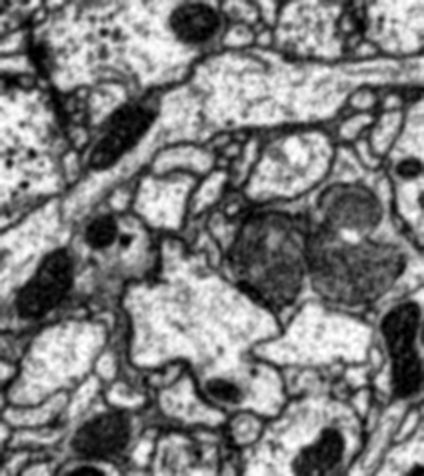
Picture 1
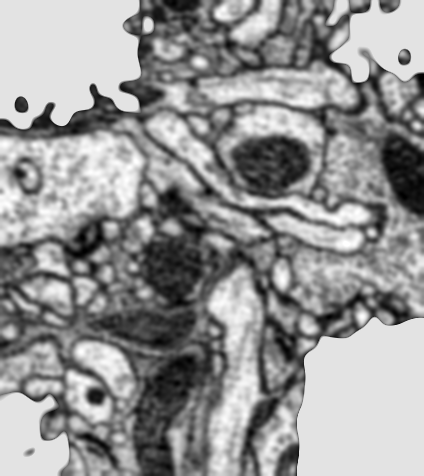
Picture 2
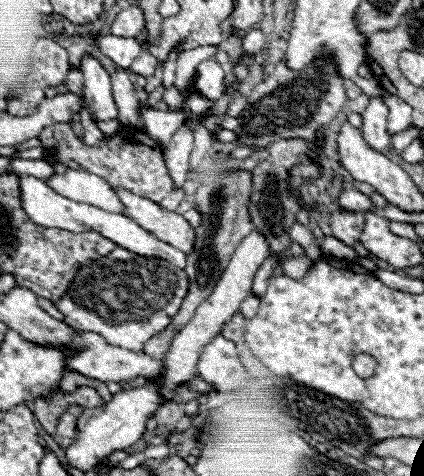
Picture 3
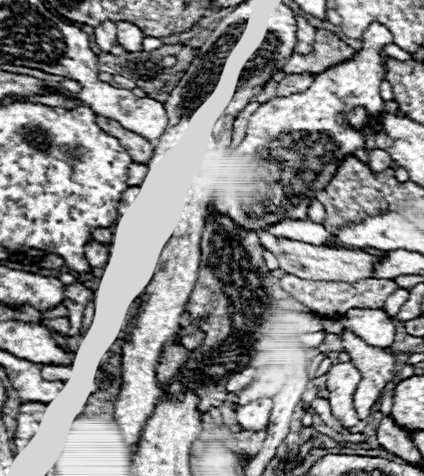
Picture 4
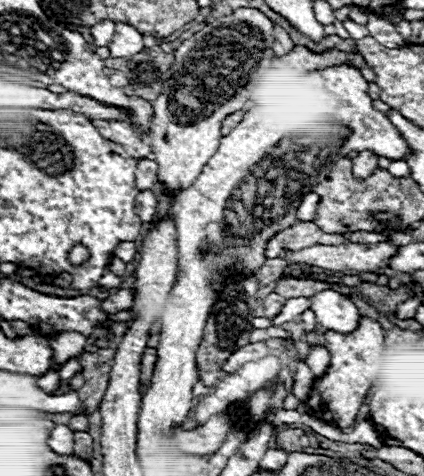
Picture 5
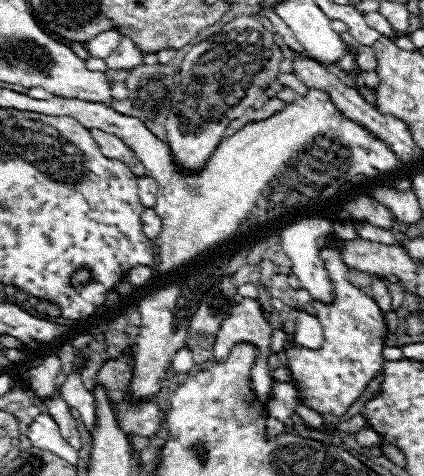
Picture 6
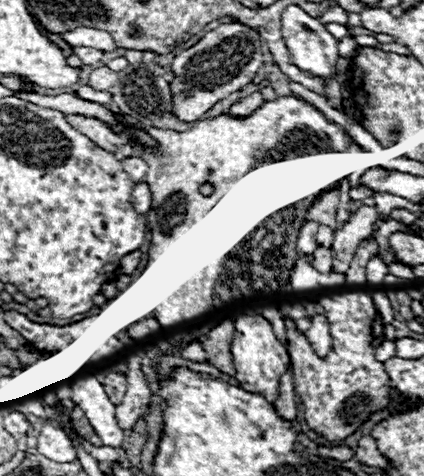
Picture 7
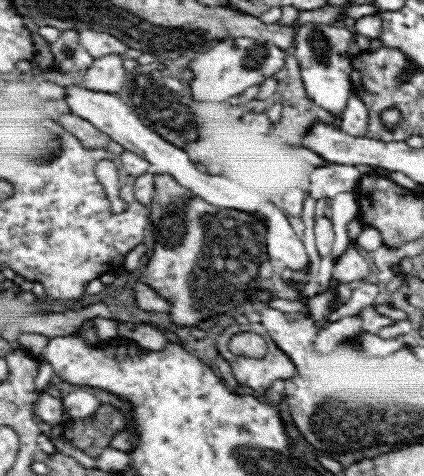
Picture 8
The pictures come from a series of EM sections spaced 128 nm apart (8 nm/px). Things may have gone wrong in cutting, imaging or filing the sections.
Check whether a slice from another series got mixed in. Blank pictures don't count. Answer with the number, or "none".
1

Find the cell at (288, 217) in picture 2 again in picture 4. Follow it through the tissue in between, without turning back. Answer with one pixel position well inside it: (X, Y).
(401, 262)

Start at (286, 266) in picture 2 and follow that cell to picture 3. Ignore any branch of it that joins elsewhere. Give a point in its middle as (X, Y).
(178, 151)

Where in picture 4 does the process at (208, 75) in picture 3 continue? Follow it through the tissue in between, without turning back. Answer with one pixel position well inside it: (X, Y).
(253, 418)

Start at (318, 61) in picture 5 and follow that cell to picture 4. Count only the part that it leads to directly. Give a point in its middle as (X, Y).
(328, 51)

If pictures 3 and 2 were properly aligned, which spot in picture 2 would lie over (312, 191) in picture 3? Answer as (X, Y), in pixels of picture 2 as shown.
(130, 310)

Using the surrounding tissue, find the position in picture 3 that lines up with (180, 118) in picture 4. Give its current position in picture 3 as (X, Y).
(193, 363)

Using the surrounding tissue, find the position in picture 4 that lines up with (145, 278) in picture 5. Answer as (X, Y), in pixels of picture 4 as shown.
(155, 293)

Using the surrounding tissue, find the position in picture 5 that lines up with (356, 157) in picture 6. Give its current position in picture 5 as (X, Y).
(353, 136)

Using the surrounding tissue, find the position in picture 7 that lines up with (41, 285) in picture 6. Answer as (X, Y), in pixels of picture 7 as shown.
(39, 280)

